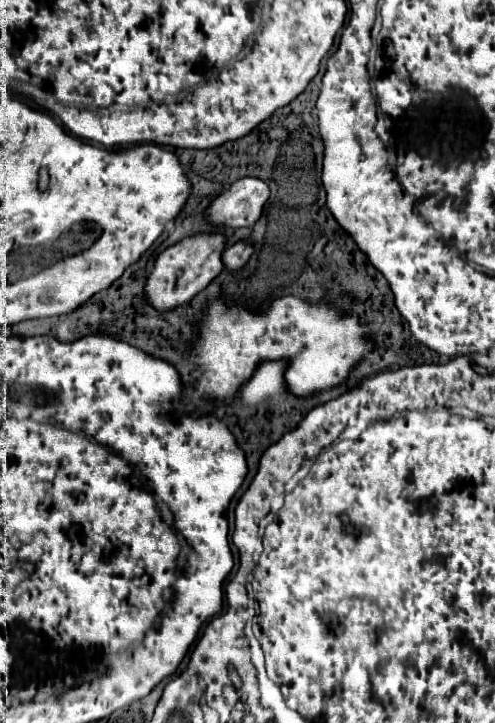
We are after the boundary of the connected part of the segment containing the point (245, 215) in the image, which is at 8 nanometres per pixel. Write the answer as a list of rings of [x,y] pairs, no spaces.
[[[240,178],[222,192],[206,210],[214,224],[232,228],[254,226],[262,216],[264,204],[270,198],[270,188],[260,178]]]

